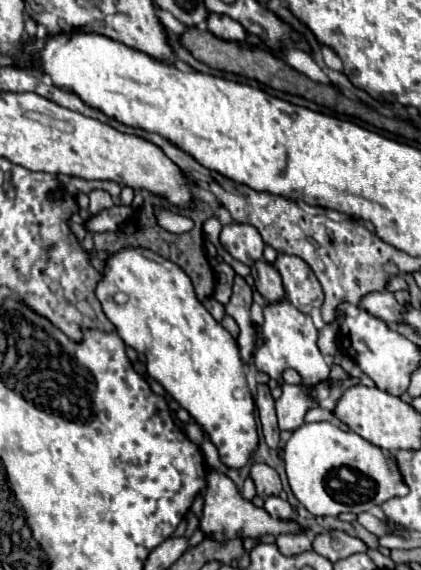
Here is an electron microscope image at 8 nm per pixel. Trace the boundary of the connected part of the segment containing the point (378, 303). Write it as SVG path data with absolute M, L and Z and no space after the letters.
M372 292L372 294L366 294L364 298L360 298L358 306L362 310L370 312L372 316L384 320L386 324L392 324L392 322L402 324L404 322L402 306L396 302L392 292Z

